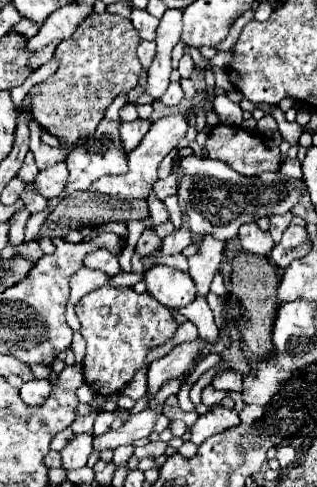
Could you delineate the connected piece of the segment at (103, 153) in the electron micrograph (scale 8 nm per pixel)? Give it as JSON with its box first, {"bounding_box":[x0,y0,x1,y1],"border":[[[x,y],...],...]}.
{"bounding_box":[57,93,129,199],"border":[[[121,93],[113,101],[113,105],[117,105],[117,109],[109,109],[107,107],[107,113],[105,113],[103,121],[99,123],[97,131],[79,149],[71,151],[71,155],[65,159],[67,169],[69,169],[69,179],[67,179],[67,189],[63,189],[61,197],[57,197],[57,199],[63,199],[63,197],[67,197],[73,191],[89,189],[91,183],[97,181],[103,175],[121,175],[121,173],[127,171],[127,153],[121,149],[121,143],[119,143],[119,125],[121,125],[119,109],[123,107],[123,103],[129,103],[127,93]]]}

